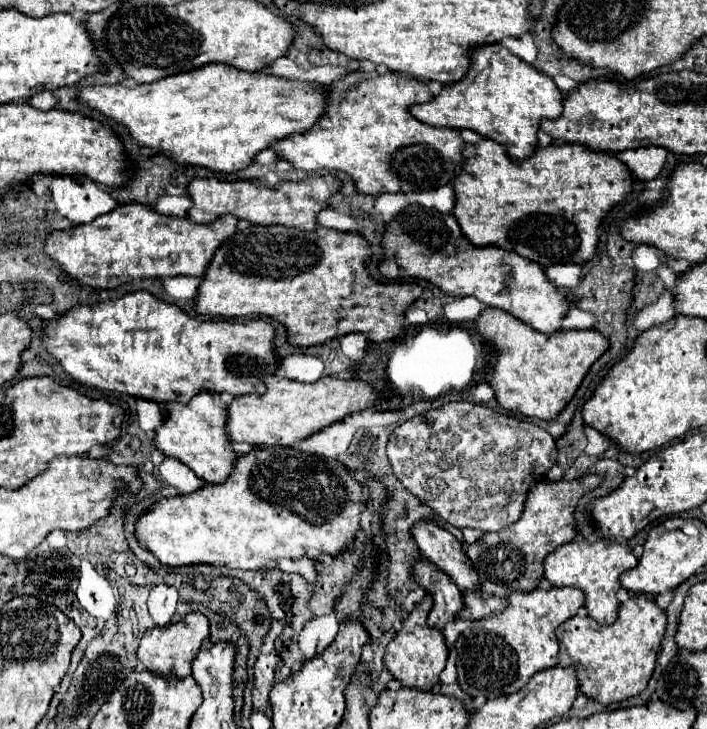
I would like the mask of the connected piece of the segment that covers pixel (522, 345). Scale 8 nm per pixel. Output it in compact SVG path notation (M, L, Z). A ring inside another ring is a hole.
M501 308L483 310L473 324L485 342L491 344L493 360L489 372L485 372L485 380L495 390L499 406L541 420L553 420L563 410L589 366L609 348L609 342L595 330L557 330L543 334Z

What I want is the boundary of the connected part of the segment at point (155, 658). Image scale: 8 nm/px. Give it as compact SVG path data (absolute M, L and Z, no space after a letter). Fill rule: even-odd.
M189 612L183 620L179 620L175 624L147 630L147 634L141 638L137 658L149 672L155 672L159 676L175 676L175 678L183 680L191 674L191 664L207 636L209 636L207 618L199 612Z

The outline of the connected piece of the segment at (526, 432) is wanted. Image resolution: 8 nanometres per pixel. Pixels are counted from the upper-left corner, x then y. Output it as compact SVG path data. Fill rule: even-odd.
M447 402L441 408L401 422L389 436L387 458L401 484L447 524L461 530L477 528L483 532L497 532L519 520L529 488L541 482L547 470L557 462L557 446L553 436L537 424L499 414L483 404Z

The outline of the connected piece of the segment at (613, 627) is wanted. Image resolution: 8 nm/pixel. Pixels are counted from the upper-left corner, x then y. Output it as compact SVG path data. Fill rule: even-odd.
M631 596L619 608L619 618L609 624L597 624L591 618L573 616L557 628L559 642L567 648L571 660L581 666L579 692L601 704L627 700L645 690L653 674L659 644L665 634L665 612L647 596Z

